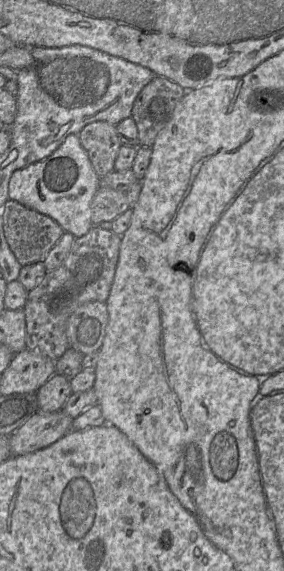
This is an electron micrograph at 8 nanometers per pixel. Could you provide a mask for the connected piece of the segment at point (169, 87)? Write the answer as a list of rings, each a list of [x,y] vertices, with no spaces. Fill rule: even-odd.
[[[157,75],[142,88],[131,111],[138,129],[139,146],[153,145],[185,93],[179,84]]]

